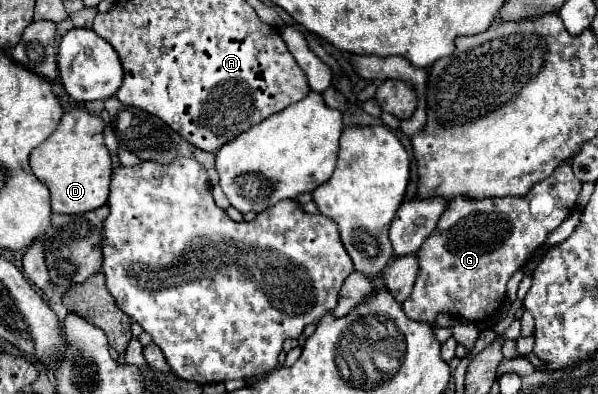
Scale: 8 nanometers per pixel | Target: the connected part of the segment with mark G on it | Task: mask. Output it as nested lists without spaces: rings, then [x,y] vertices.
[[[563,162],[553,170],[549,178],[533,184],[533,188],[525,196],[503,196],[503,198],[483,198],[483,200],[457,196],[455,200],[451,200],[437,228],[417,252],[419,276],[411,296],[403,302],[405,314],[411,320],[421,320],[421,322],[435,322],[435,316],[439,312],[447,312],[455,318],[465,318],[469,322],[479,322],[493,316],[505,302],[505,286],[509,278],[517,270],[521,270],[527,264],[527,260],[545,244],[547,236],[567,220],[567,216],[577,204],[579,192],[581,192],[581,182],[571,172],[571,166]]]

